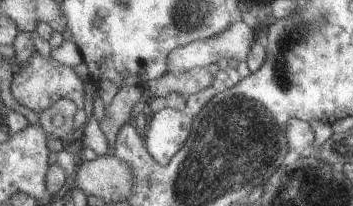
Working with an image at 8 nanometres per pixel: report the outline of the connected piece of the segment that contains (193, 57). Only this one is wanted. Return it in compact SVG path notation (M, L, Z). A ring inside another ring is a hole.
M242 19L231 23L219 35L178 47L168 58L170 72L184 72L193 68L214 69L219 57L246 61L251 46L256 42L256 32Z

